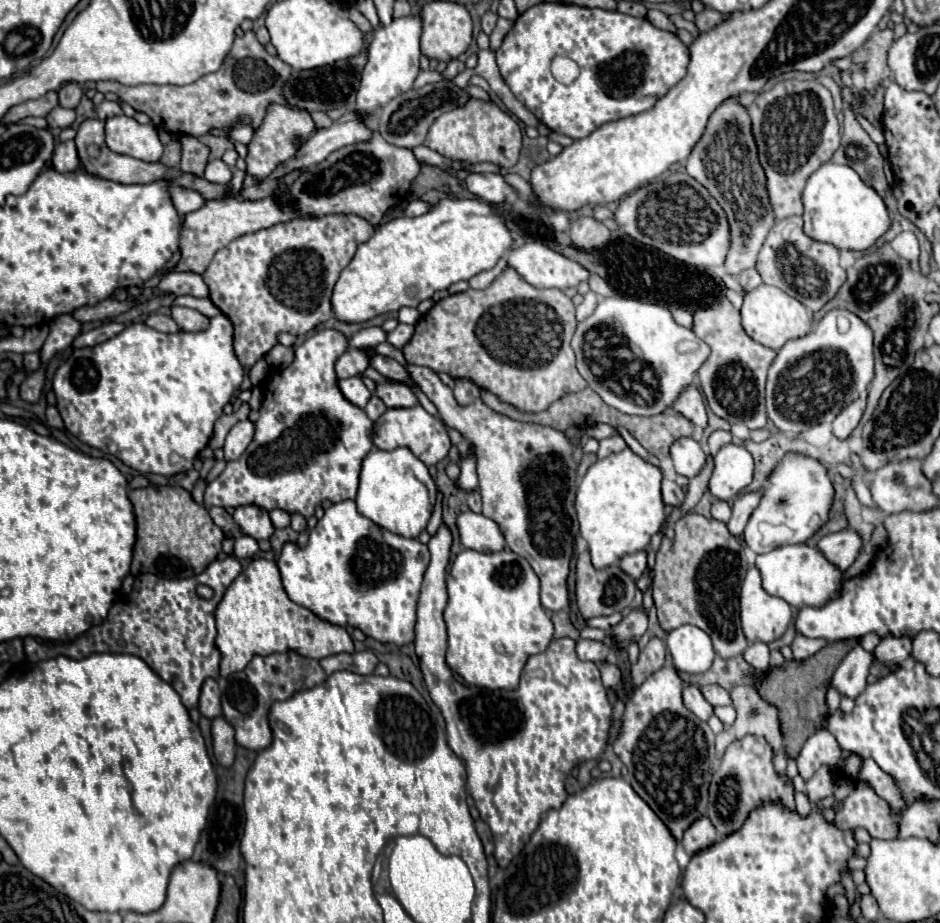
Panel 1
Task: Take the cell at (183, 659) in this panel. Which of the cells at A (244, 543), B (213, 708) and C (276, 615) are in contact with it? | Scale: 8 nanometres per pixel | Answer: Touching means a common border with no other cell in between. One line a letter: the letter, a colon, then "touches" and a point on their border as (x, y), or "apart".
A: touches (236, 557)
B: touches (201, 688)
C: touches (216, 627)

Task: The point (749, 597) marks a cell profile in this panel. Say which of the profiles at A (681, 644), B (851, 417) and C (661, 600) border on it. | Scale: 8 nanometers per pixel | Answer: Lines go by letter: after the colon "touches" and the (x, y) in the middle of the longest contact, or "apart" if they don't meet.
A: apart
B: apart
C: touches (740, 590)

